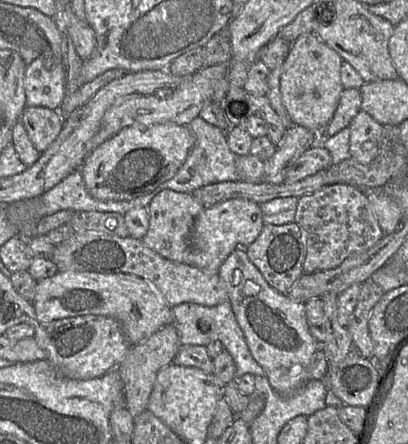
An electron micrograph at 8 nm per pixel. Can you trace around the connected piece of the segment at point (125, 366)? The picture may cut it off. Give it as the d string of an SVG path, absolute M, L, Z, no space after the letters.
M170 322L151 335L146 342L131 346L124 360L117 367L124 383L127 408L133 418L148 410L148 402L157 374L162 368L173 364L180 345L178 331Z

